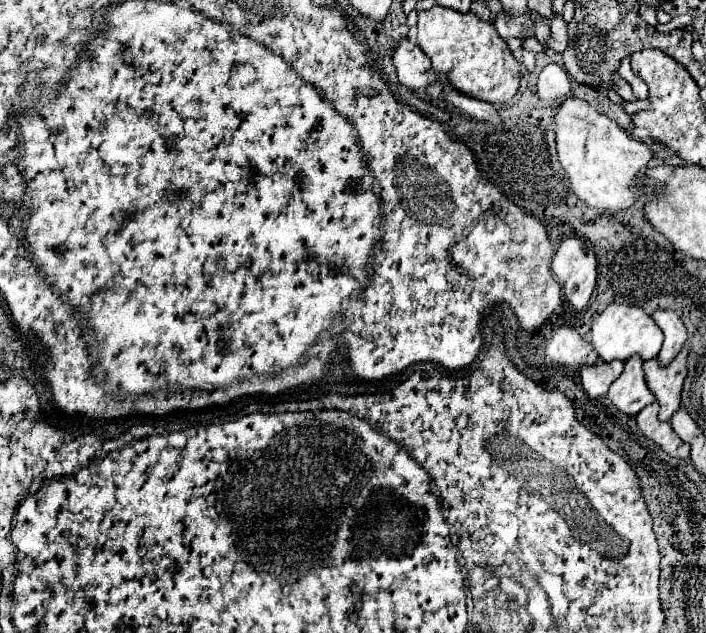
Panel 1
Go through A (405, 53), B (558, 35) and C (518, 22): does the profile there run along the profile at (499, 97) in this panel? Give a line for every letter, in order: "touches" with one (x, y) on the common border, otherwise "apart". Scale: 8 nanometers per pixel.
A: touches (429, 59)
B: apart
C: touches (496, 31)

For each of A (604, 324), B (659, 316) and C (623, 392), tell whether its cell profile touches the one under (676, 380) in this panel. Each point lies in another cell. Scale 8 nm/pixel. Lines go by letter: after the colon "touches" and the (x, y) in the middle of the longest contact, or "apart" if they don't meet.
A: touches (650, 358)
B: touches (674, 357)
C: touches (646, 381)

